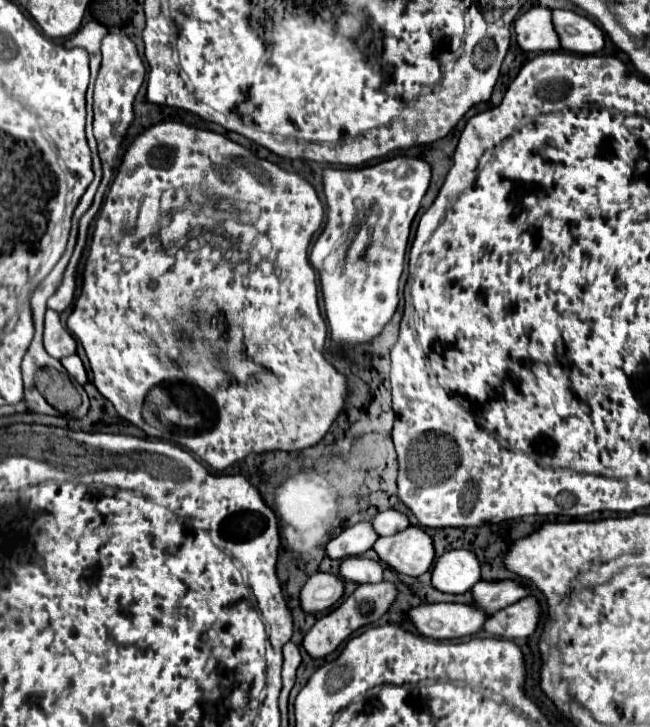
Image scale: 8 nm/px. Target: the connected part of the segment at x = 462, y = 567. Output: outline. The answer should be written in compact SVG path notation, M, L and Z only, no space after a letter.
M452 549L436 559L432 585L442 593L466 593L480 581L480 561L474 551Z

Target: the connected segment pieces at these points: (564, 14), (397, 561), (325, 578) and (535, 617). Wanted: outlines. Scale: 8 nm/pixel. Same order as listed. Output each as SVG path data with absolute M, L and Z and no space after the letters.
M556 9L552 13L552 21L558 31L562 49L582 55L592 55L602 51L604 33L588 17L568 9Z
M408 527L396 535L380 537L374 551L394 571L418 577L430 569L436 559L432 537L420 527Z
M314 573L300 593L302 609L308 613L330 609L344 595L344 581L332 573Z
M524 597L514 605L496 611L484 625L484 629L502 639L530 637L542 621L542 607L536 597Z

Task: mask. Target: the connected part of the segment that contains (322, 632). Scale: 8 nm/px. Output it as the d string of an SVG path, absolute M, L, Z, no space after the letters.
M390 581L358 585L358 589L356 589L344 603L340 603L338 607L334 607L332 611L328 611L324 617L320 617L320 619L314 623L314 627L306 633L306 637L304 637L304 641L302 641L304 649L306 649L312 657L316 657L316 659L330 655L330 653L336 651L336 647L338 647L344 639L348 639L356 629L378 621L378 619L390 609L390 605L396 601L396 597L398 597L398 589L396 589L396 585L390 583Z

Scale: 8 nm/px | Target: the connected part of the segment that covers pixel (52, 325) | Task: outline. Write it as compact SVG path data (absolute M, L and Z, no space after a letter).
M54 309L46 311L46 329L44 329L44 349L54 359L64 359L68 355L76 353L76 341L66 331L66 327L60 321L60 315Z

